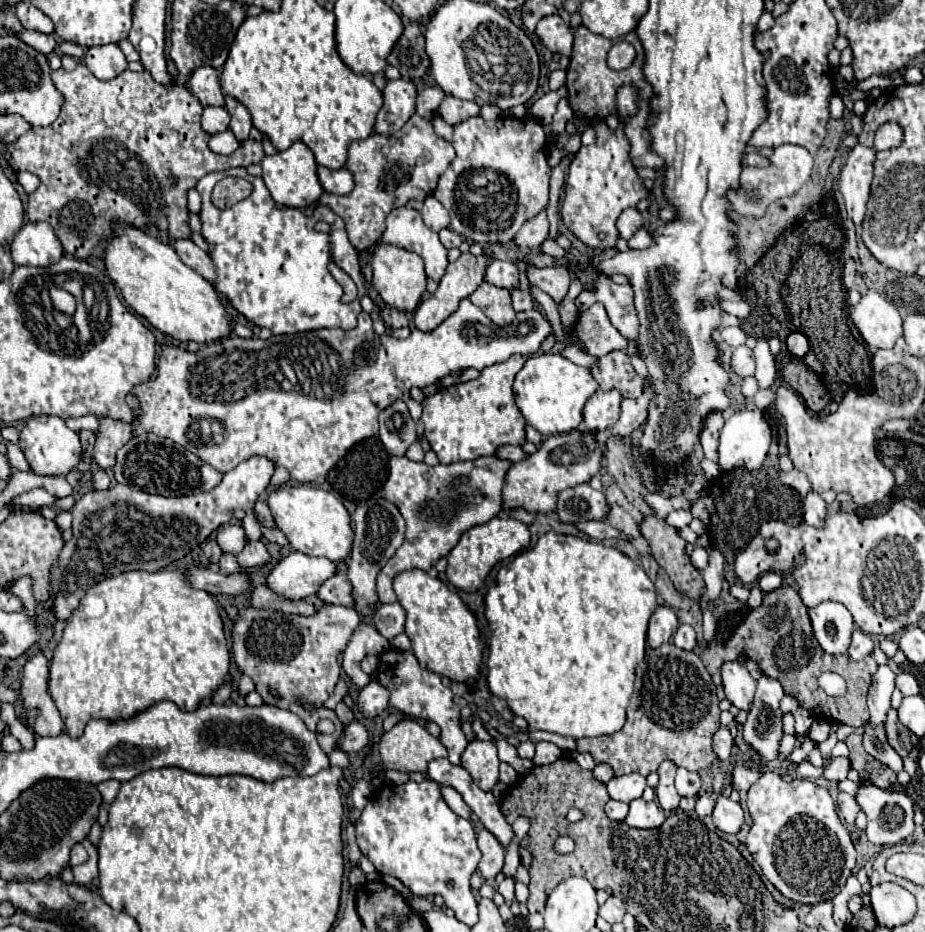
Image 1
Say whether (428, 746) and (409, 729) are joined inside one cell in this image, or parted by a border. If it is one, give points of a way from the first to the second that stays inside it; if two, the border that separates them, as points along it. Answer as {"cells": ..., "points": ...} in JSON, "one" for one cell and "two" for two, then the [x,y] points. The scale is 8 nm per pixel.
{"cells":"one","points":[[421,732]]}

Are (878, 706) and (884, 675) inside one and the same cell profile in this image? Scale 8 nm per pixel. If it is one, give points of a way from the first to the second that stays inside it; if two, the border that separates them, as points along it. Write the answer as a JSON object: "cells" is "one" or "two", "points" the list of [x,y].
{"cells":"one","points":[[881,691]]}

